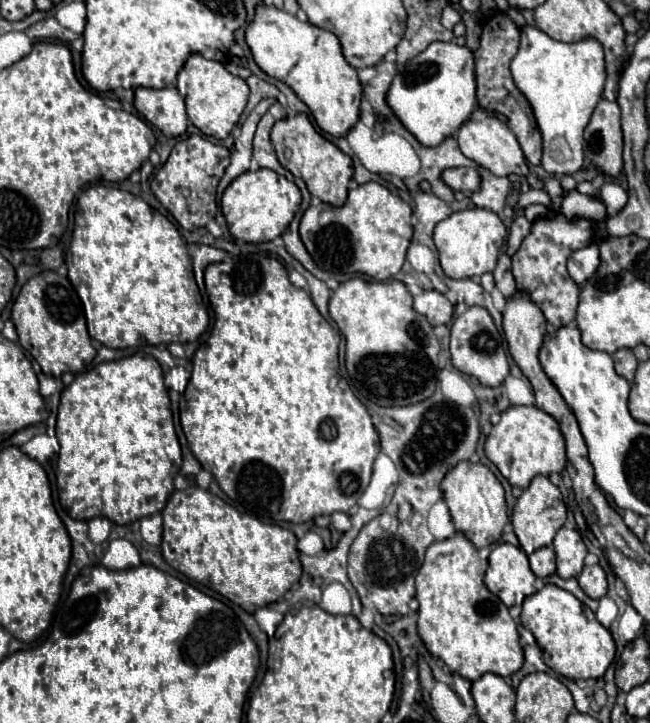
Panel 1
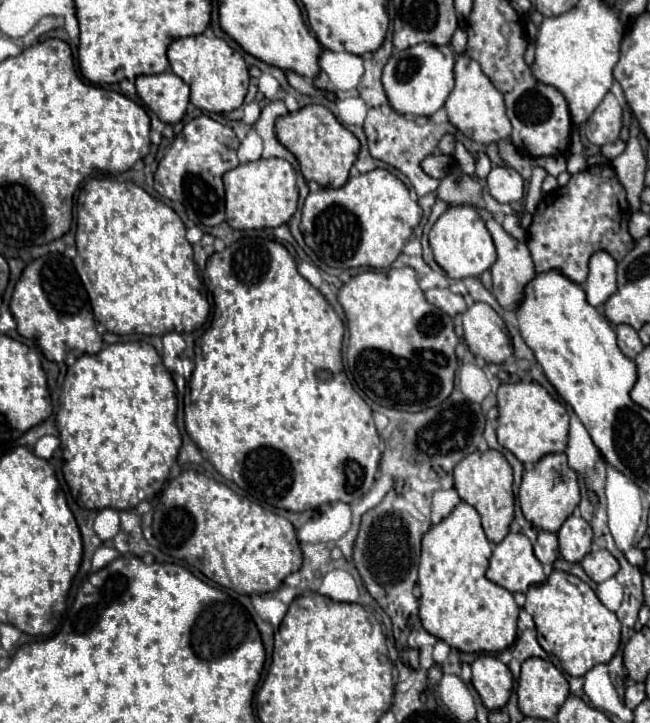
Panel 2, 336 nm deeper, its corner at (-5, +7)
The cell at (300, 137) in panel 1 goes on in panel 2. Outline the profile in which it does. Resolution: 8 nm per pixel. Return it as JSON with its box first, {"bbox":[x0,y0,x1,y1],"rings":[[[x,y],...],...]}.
{"bbox":[275,104,359,188],"rings":[[[321,104],[305,106],[297,112],[281,116],[275,126],[277,140],[299,160],[301,174],[307,182],[317,182],[319,186],[327,188],[341,188],[347,178],[349,170],[357,160],[359,140],[337,122],[333,112]]]}

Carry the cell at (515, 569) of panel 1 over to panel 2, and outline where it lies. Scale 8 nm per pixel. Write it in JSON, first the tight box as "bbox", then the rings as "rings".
{"bbox":[487,534,545,592],"rings":[[[507,534],[493,546],[487,578],[509,592],[527,592],[531,584],[545,580],[543,566],[535,560],[533,546],[525,534]]]}

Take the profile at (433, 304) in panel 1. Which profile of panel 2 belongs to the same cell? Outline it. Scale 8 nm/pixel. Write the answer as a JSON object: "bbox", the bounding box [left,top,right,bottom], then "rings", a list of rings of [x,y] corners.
{"bbox":[425,288,467,316],"rings":[[[433,288],[433,290],[427,290],[425,292],[425,298],[427,298],[427,302],[431,302],[437,308],[441,308],[449,316],[455,316],[455,314],[461,314],[461,312],[467,310],[463,296],[461,294],[453,294],[449,288]]]}

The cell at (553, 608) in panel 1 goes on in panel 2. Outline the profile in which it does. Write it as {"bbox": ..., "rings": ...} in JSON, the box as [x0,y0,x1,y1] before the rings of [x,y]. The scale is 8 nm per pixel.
{"bbox":[525,570,621,676],"rings":[[[553,570],[543,584],[527,590],[525,610],[533,616],[541,648],[557,656],[561,668],[571,676],[585,676],[597,664],[607,664],[621,644],[621,626],[617,616],[607,610],[589,584],[573,574]]]}

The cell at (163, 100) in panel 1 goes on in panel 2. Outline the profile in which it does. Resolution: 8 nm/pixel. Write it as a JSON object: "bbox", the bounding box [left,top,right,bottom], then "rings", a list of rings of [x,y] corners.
{"bbox":[137,70,189,124],"rings":[[[171,70],[155,76],[139,76],[137,94],[167,124],[179,122],[189,104],[189,86]]]}

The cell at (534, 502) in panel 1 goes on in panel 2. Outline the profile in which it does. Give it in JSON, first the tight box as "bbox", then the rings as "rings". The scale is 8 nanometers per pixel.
{"bbox":[519,454,579,532],"rings":[[[547,454],[539,460],[531,472],[523,474],[523,482],[519,488],[519,504],[523,516],[539,530],[557,532],[561,524],[571,516],[575,506],[579,504],[579,484],[577,472],[567,466],[565,454]]]}

